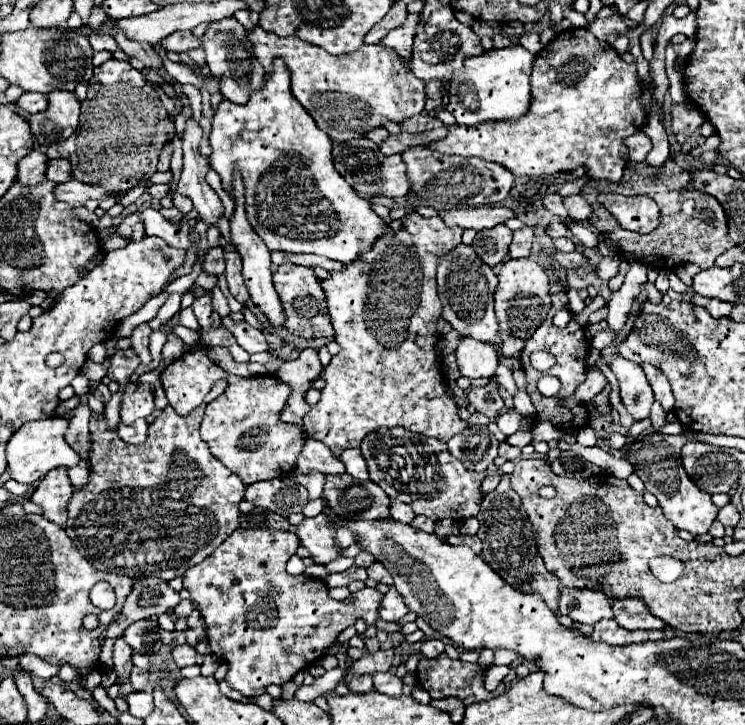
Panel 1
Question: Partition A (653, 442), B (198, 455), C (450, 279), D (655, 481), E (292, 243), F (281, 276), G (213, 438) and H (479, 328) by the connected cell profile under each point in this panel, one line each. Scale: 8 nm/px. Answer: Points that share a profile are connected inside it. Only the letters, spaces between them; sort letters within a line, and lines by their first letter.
A D
B
C H
E
F
G

